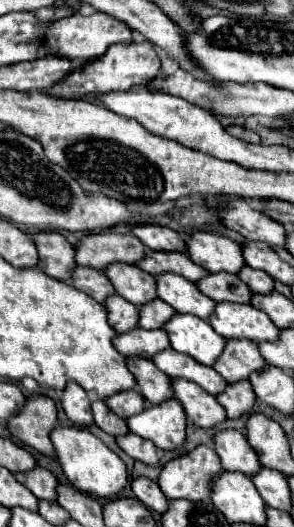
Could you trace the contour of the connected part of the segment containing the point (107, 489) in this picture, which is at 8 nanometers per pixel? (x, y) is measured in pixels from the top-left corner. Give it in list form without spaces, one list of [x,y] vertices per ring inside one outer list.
[[[55,427],[49,437],[55,447],[57,461],[73,487],[83,493],[97,495],[101,499],[113,499],[123,491],[123,487],[127,485],[125,463],[85,427]]]

